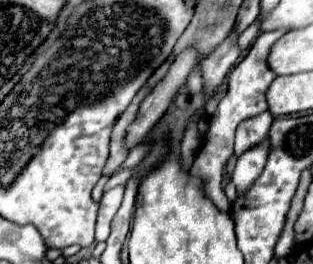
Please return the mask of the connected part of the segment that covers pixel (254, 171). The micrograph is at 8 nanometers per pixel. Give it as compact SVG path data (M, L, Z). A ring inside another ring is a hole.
M266 141L264 145L260 145L260 149L252 149L252 153L244 153L244 157L236 161L230 181L234 183L238 195L244 195L252 187L256 177L262 173L268 157L268 145L270 143Z

